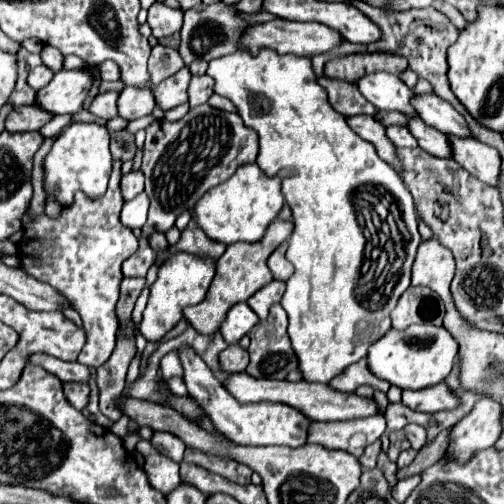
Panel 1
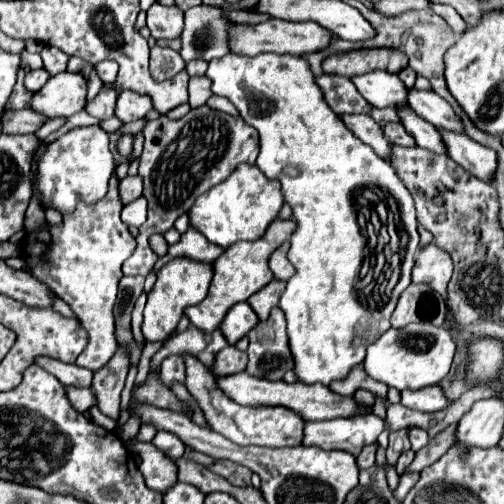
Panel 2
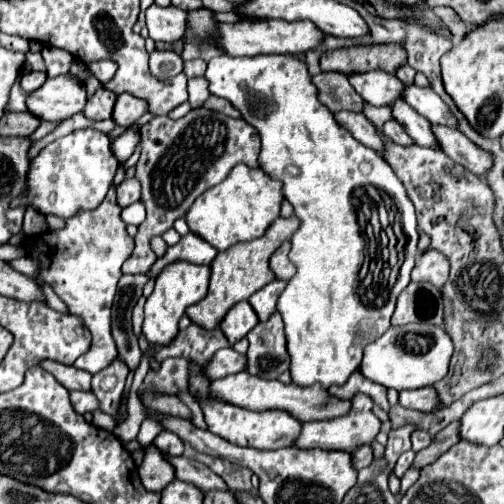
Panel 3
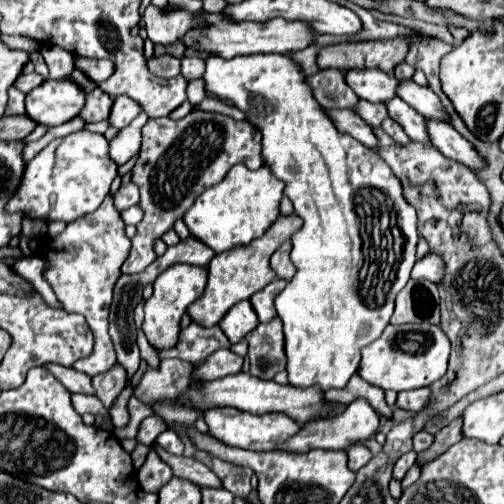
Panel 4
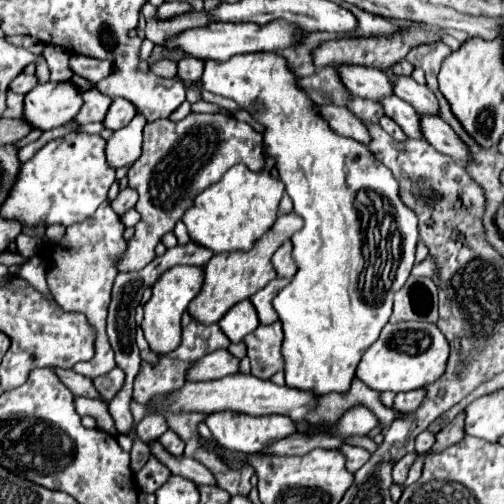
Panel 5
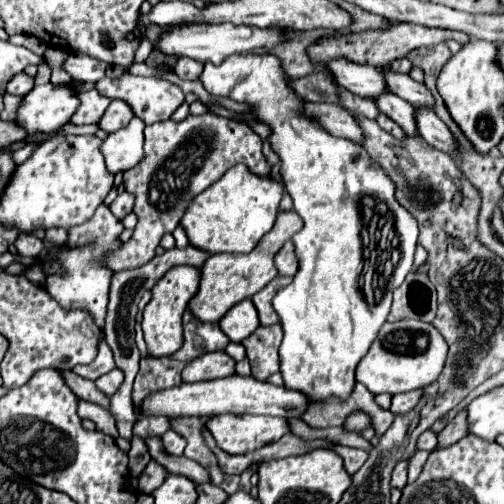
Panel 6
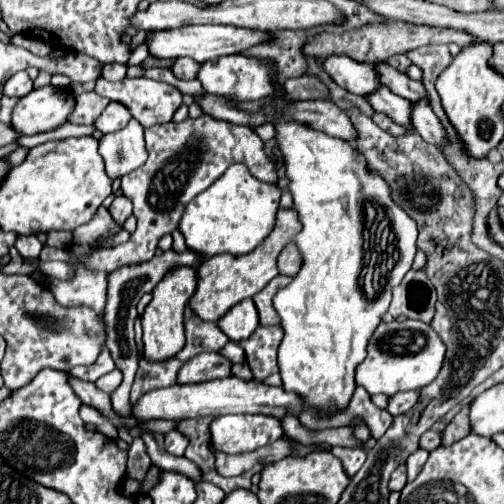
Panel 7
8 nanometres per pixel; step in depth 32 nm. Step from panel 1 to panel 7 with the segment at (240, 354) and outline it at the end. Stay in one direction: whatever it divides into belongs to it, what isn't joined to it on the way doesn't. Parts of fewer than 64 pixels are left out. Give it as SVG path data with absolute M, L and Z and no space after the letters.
M220 352L198 354L182 366L182 370L178 372L178 382L196 384L196 382L206 382L206 380L216 380L220 376L230 376L230 374L232 374L232 362Z

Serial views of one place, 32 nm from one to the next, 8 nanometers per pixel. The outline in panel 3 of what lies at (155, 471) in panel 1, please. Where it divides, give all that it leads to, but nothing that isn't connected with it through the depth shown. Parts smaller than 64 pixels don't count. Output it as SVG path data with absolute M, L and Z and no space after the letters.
M136 440L124 444L128 452L136 452L142 448L144 452L144 460L138 466L138 474L142 478L142 484L148 491L161 492L176 478L176 470L172 468L172 464L164 458L164 454L154 446L140 446Z

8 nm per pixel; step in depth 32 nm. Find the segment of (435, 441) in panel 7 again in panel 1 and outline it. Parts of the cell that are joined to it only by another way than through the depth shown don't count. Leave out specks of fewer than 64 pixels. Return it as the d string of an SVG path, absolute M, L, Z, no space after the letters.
M408 424L408 426L402 428L402 432L406 434L406 438L410 440L410 444L412 444L414 450L420 450L420 448L426 444L426 430L424 430L422 426L418 426L418 424Z

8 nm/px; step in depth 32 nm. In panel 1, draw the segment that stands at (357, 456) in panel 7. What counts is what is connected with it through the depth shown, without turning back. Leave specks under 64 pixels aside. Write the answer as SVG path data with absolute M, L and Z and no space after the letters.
M376 440L374 444L370 444L370 446L364 450L364 454L362 454L362 458L360 458L360 464L362 464L364 468L374 468L380 452L382 452L382 442Z

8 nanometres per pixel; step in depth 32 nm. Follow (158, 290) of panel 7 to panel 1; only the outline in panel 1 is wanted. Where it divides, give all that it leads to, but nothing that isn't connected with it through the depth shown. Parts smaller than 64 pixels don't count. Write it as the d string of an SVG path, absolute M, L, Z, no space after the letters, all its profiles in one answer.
M188 252L172 254L158 270L156 282L150 286L148 306L144 310L140 322L140 334L148 342L158 342L164 338L168 330L172 330L182 320L182 310L190 304L198 304L204 300L208 286L216 272L216 260L200 260L200 256L188 256Z

